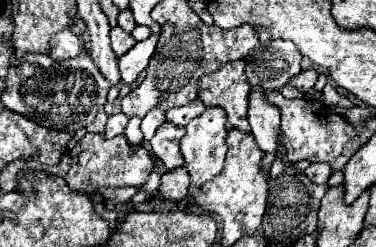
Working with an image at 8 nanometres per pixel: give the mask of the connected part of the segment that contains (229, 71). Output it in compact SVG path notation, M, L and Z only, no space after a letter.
M238 60L222 66L214 74L204 76L198 98L202 98L206 106L220 106L226 110L228 116L226 130L236 128L248 134L250 126L248 126L246 112L248 112L250 86L244 76L244 66L246 62Z

